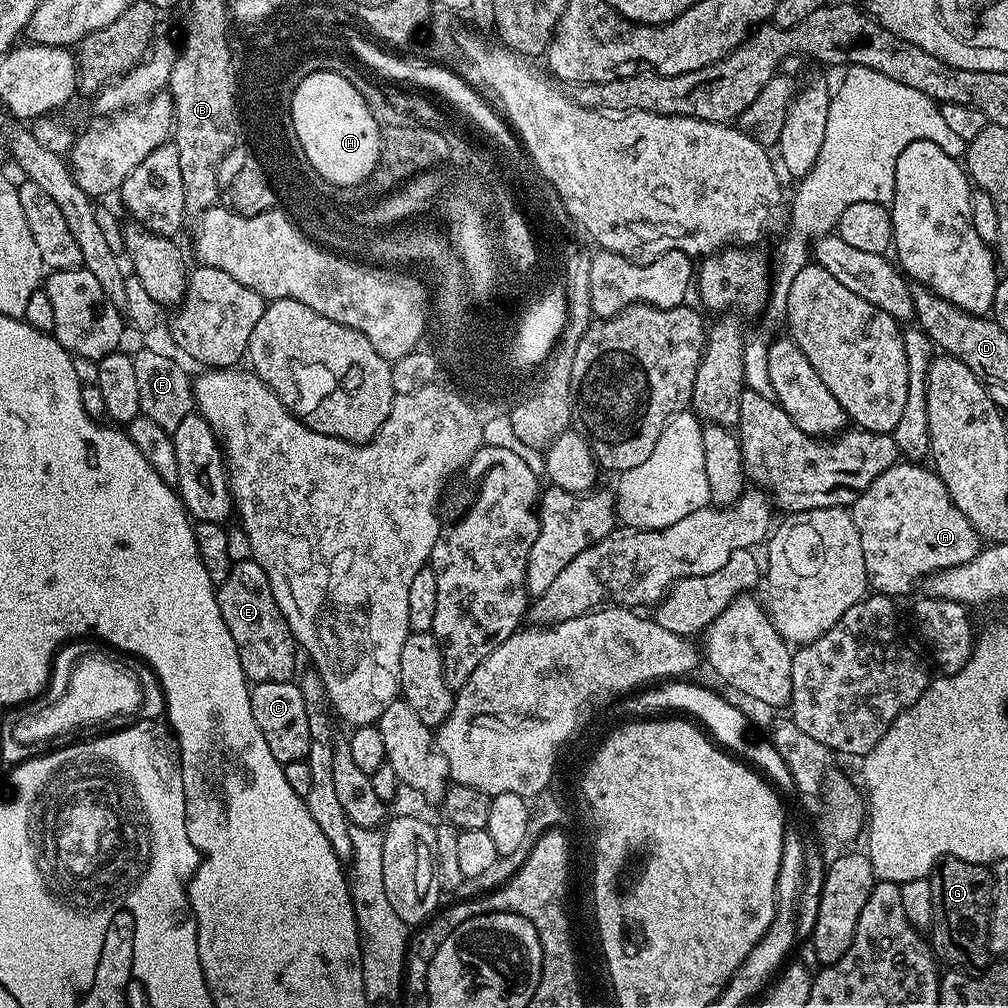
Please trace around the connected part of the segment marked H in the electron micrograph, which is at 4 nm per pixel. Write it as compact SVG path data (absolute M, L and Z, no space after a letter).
M333 70L323 74L313 74L302 78L301 84L294 90L296 127L298 138L304 148L310 164L326 180L339 184L355 184L362 182L374 170L378 162L376 154L376 124L372 124L372 116L368 116L368 108L360 104L360 96L344 84L347 75L343 71Z

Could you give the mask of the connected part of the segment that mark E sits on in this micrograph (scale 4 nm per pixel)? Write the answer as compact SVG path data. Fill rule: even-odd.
M250 558L237 559L226 582L218 585L216 601L222 614L222 622L226 622L226 630L230 630L234 646L238 646L238 662L242 662L246 679L252 684L261 684L286 682L297 675L297 642L292 637L286 618L282 618L282 610L278 610L278 602L274 602L270 578L266 578L266 570L262 570L258 562Z

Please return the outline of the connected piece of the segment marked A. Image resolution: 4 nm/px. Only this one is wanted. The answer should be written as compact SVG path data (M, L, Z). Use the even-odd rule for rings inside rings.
M898 462L878 474L850 511L854 526L858 526L858 538L862 538L868 583L877 593L893 598L900 598L931 572L970 562L982 547L980 535L970 526L970 518L954 506L935 471L920 462Z

